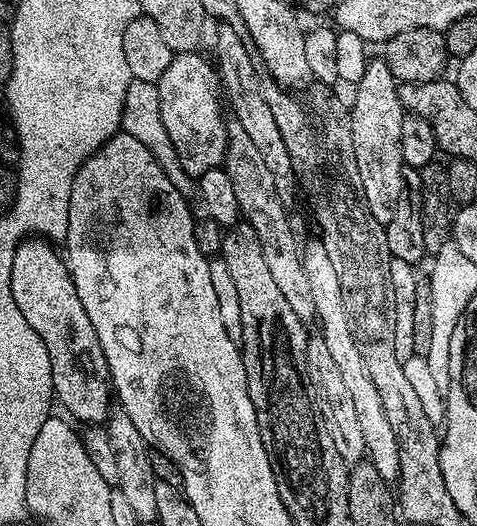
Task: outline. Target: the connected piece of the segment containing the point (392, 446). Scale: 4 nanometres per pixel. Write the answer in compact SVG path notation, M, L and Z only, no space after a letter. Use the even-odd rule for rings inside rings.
M319 238L304 240L302 244L304 269L310 286L310 295L314 302L316 320L320 328L318 334L326 342L333 361L338 365L342 379L348 392L352 395L358 426L362 426L362 438L366 442L366 460L390 482L399 481L400 463L398 462L398 444L394 438L394 430L386 419L386 410L382 410L382 398L374 382L370 382L370 374L366 371L366 362L362 362L362 354L358 354L358 346L354 346L354 334L350 334L350 322L346 318L346 306L342 299L342 286L338 286L338 273L326 254L324 241Z

